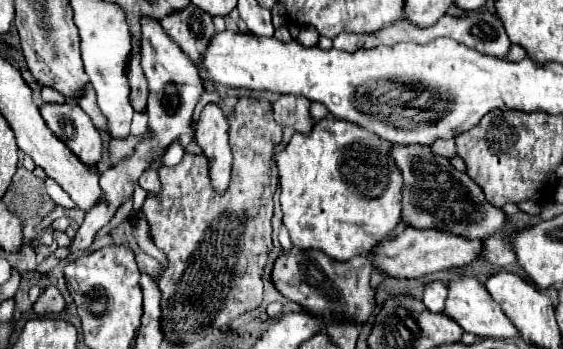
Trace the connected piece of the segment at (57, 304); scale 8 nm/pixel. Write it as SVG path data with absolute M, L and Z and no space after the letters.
M47 286L43 290L43 294L39 296L39 300L35 302L35 312L39 316L47 316L47 314L59 314L65 308L65 300L61 296L61 292L55 286Z

